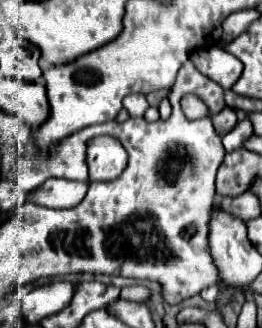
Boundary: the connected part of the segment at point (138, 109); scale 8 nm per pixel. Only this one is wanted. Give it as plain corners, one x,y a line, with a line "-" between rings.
142,93
128,95
124,99
124,109
130,113
130,117
144,117
144,111
148,109
148,101

